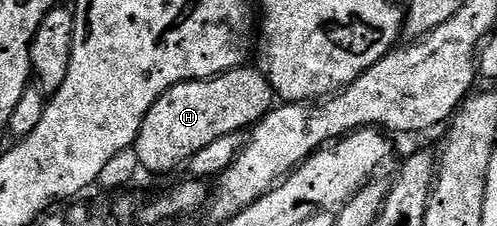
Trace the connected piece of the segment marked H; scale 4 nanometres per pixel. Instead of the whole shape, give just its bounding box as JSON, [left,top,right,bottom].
[133,66,276,172]

